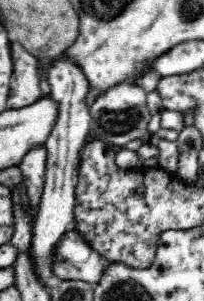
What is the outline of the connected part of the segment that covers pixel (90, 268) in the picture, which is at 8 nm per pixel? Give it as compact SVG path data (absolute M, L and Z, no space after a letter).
M74 227L63 235L63 239L57 243L52 255L52 273L61 280L81 280L95 285L106 267L105 259L81 238L80 233L75 231Z

